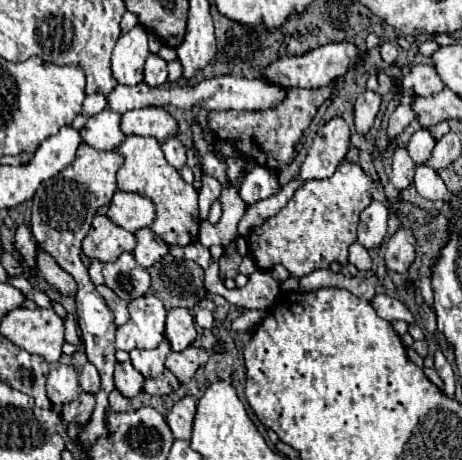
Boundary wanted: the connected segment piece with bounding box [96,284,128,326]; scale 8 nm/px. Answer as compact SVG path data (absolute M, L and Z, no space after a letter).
M96 286L96 290L98 290L98 294L106 300L106 306L114 312L114 316L116 316L116 326L122 326L122 324L126 324L126 320L128 320L128 310L126 310L126 302L122 300L122 298L118 298L108 286Z

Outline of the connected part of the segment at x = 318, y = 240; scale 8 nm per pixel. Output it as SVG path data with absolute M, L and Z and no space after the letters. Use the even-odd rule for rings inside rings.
M342 162L334 176L310 180L288 200L288 204L248 236L248 248L260 270L282 264L292 276L302 278L316 268L328 268L332 262L348 264L348 246L356 242L360 212L370 204L372 182L358 164Z

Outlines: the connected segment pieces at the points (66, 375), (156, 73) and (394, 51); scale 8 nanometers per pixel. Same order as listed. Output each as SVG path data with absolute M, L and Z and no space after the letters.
M54 364L50 368L50 374L48 374L46 390L48 390L50 402L56 408L60 408L62 404L68 404L74 398L78 398L82 388L78 384L78 372L74 370L74 366L70 366L70 364Z
M150 54L144 66L144 82L148 86L162 86L168 78L168 62L162 60L158 54Z
M382 42L380 44L380 56L386 64L396 64L396 58L398 58L398 44L396 42Z

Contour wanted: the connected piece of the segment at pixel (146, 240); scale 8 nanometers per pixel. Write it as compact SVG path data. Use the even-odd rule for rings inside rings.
M142 228L134 236L136 236L138 244L132 254L142 268L150 268L152 264L156 264L158 260L162 260L168 254L166 242L162 242L162 238L158 238L150 228Z

